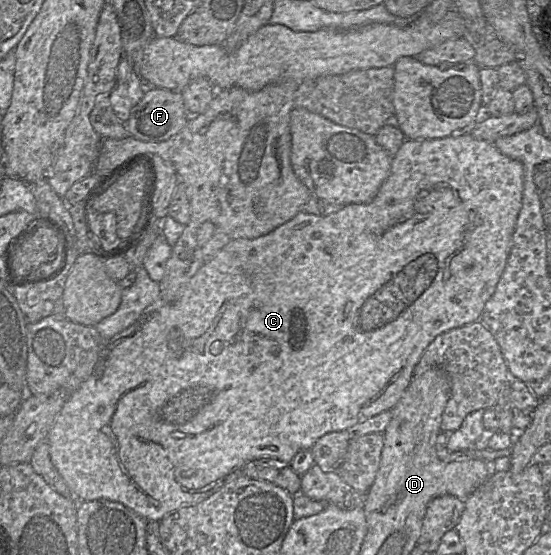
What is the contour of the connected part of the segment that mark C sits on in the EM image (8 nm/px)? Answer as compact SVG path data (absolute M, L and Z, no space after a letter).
M458 132L438 139L406 139L398 152L392 156L389 175L371 202L340 206L338 211L327 216L301 211L293 219L266 235L256 239L231 240L213 258L203 264L190 279L186 289L177 301L166 303L162 299L158 299L143 311L135 323L106 341L99 353L92 374L65 401L45 442L49 446L50 460L69 487L73 498L77 501L109 500L118 502L146 521L160 522L165 516L177 509L197 504L216 493L231 481L233 476L243 474L242 469L248 462L271 460L280 465L289 465L299 451L311 449L315 442L326 433L347 430L361 420L366 420L383 411L392 409L410 384L414 368L430 342L436 336L453 328L480 320L485 303L494 293L507 263L517 217L522 207L523 187L524 167L522 163L501 153L494 143L477 139L469 132Z

